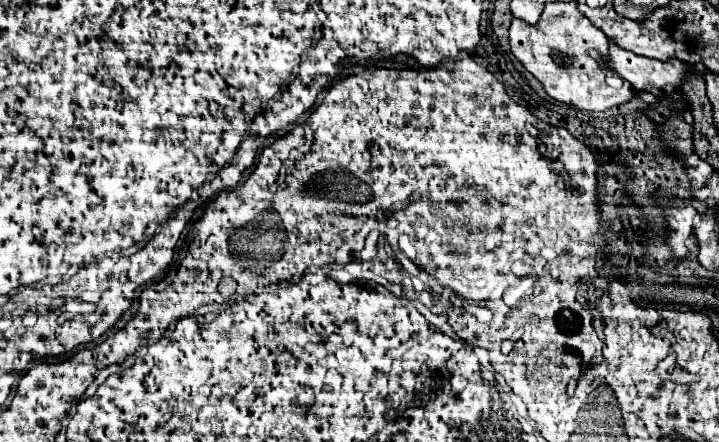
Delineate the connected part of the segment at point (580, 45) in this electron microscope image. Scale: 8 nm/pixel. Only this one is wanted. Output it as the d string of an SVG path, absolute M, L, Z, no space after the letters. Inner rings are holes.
M577 1L545 5L545 13L537 25L525 25L523 21L513 19L509 27L509 45L511 53L523 63L523 67L541 81L545 93L569 107L605 111L631 101L635 95L627 81L621 81L621 77L609 73L609 69L599 67L589 55L591 49L597 49L605 57L607 37L577 9Z

